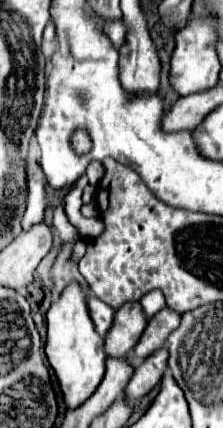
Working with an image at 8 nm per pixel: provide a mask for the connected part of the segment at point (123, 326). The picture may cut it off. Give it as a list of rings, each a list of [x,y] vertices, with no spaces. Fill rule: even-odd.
[[[128,303],[116,311],[116,319],[112,323],[112,331],[108,331],[108,337],[104,339],[104,353],[126,357],[136,341],[140,339],[144,327],[146,327],[146,317],[142,313],[140,303]]]

